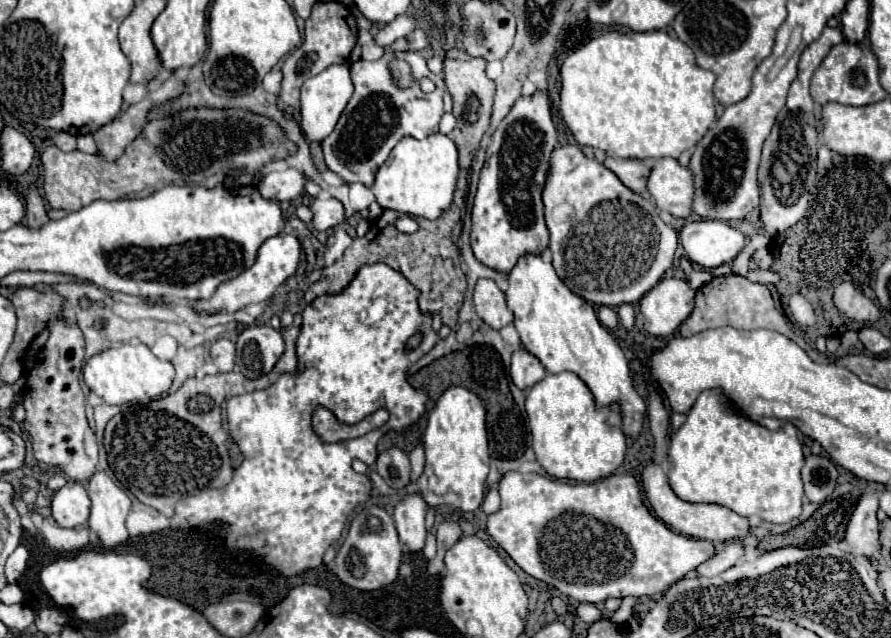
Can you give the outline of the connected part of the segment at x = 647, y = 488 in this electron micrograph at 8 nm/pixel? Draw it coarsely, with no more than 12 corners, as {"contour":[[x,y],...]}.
{"contour":[[660,464],[640,472],[656,516],[684,536],[744,538],[748,518],[680,500]]}

